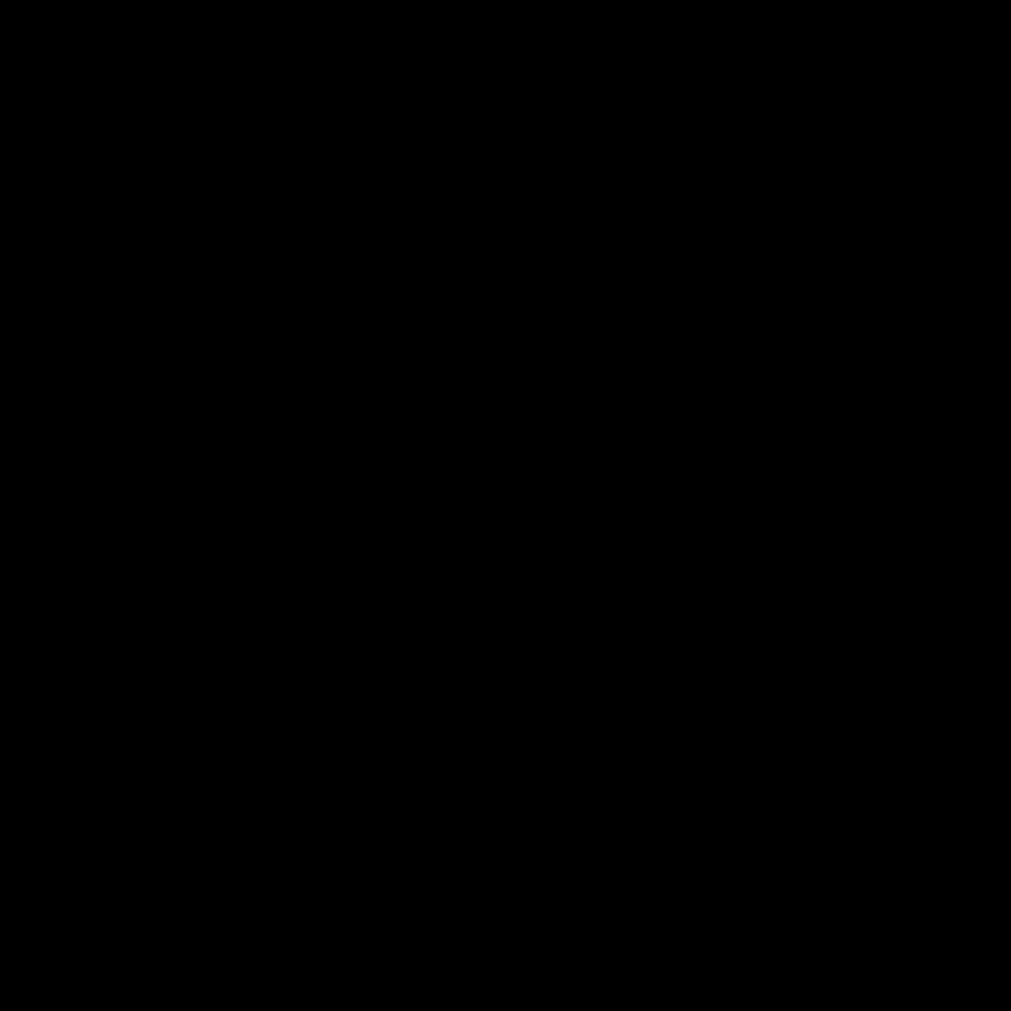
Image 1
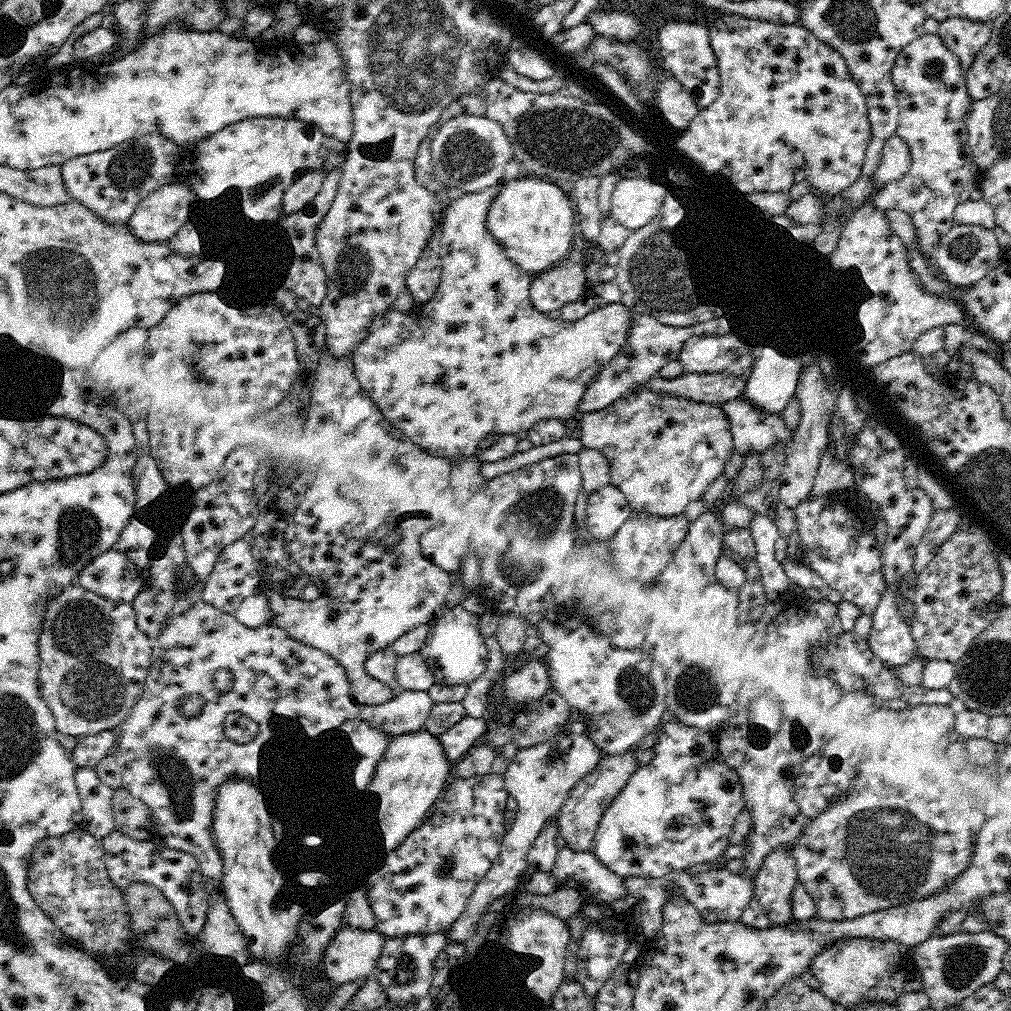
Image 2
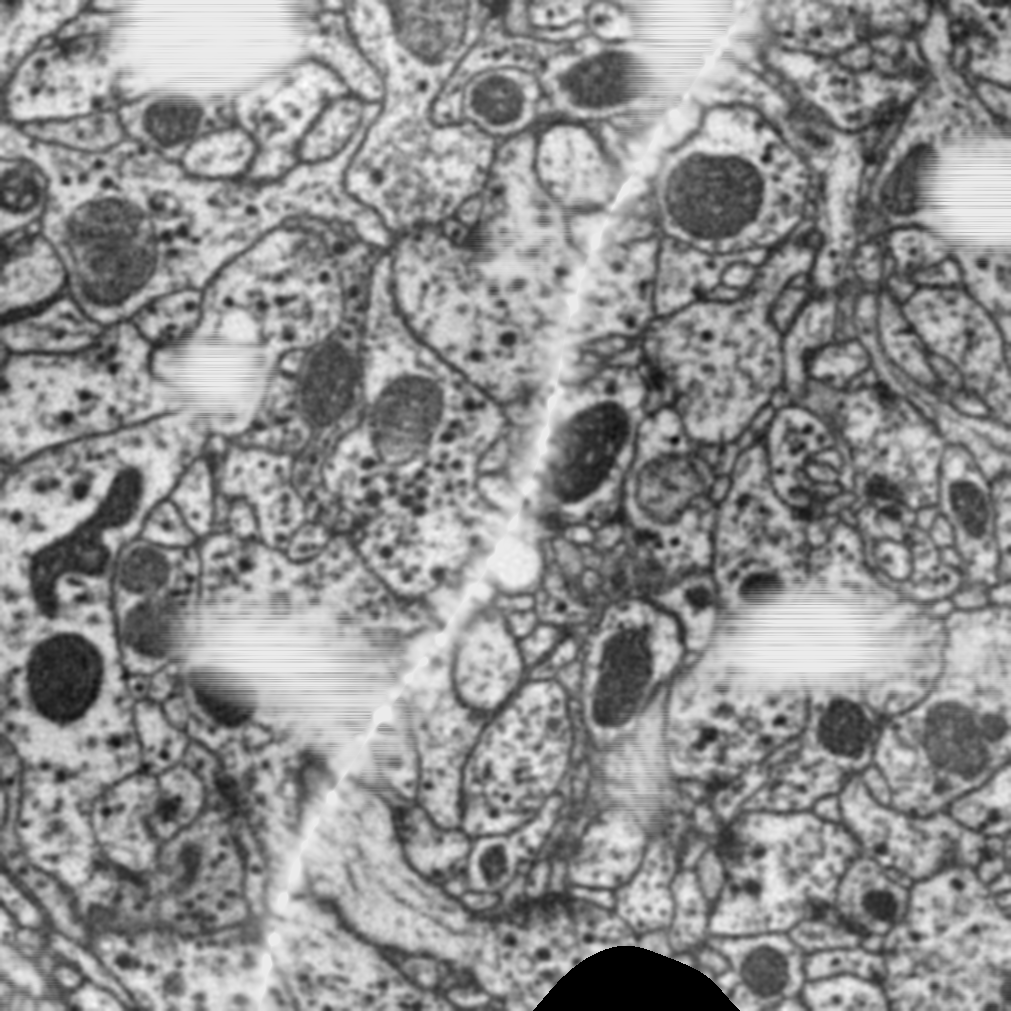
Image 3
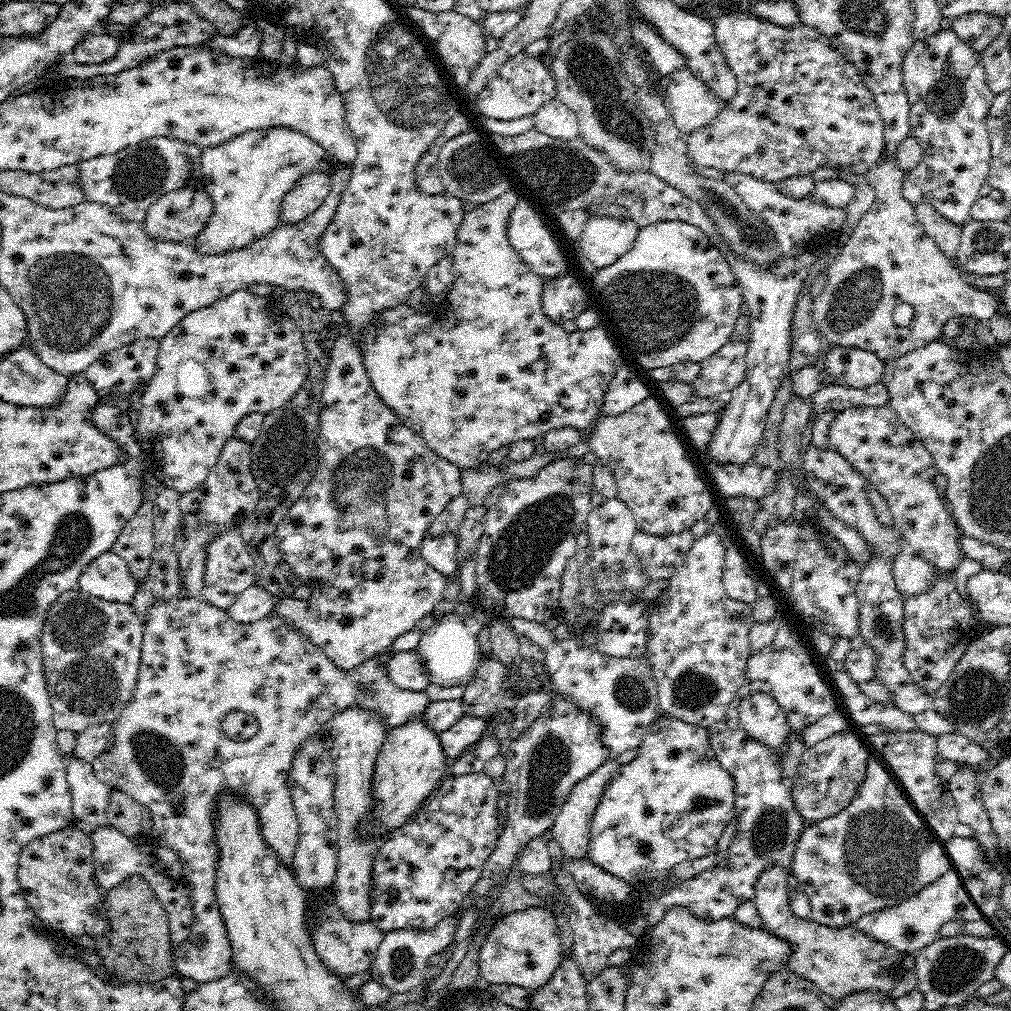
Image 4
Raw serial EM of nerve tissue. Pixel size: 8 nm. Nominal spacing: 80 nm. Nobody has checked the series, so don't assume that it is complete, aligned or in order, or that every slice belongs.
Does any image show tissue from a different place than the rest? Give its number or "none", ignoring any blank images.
none

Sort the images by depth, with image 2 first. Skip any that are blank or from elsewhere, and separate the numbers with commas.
2, 4, 3

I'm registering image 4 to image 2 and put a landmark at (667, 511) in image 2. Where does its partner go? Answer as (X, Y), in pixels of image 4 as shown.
(674, 521)

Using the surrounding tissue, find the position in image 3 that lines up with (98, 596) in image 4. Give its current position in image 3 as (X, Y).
(157, 539)

